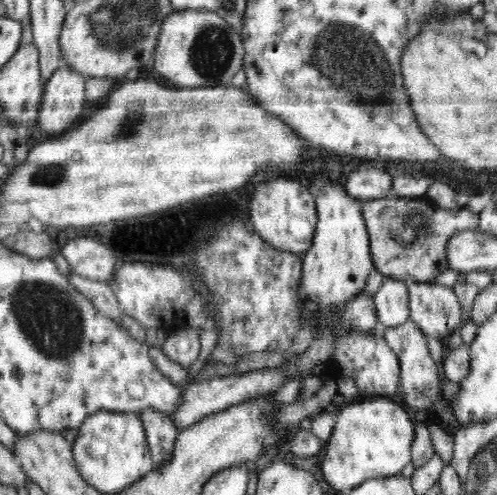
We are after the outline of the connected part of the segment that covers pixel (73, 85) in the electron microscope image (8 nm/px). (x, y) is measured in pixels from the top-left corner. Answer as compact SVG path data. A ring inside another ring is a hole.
M68 65L61 66L58 70L55 70L51 77L46 82L43 88L42 100L40 100L41 110L39 115L38 124L34 129L34 132L39 137L48 137L50 136L60 136L64 134L65 131L68 131L80 123L80 118L84 119L87 115L87 112L84 111L86 107L86 97L85 97L85 78L82 74L74 71L72 67Z

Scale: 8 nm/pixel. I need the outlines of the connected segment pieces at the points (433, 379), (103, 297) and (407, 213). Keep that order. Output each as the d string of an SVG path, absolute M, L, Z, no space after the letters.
M408 319L404 324L395 327L386 327L383 330L384 338L400 361L400 384L397 400L409 409L409 412L430 408L442 394L438 381L438 367L430 355L428 340L424 331Z
M72 271L70 284L94 303L94 307L108 318L114 319L120 327L122 309L109 283L90 280Z
M386 198L362 201L362 215L366 221L374 267L385 278L404 283L432 282L449 268L447 260L448 240L455 234L479 228L479 213L473 209L456 207L450 210L432 204L422 198Z

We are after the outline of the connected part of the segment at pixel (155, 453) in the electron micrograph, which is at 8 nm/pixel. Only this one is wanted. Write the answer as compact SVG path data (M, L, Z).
M153 408L142 410L139 415L145 429L153 468L158 469L162 466L168 466L180 430L176 428L170 416Z

